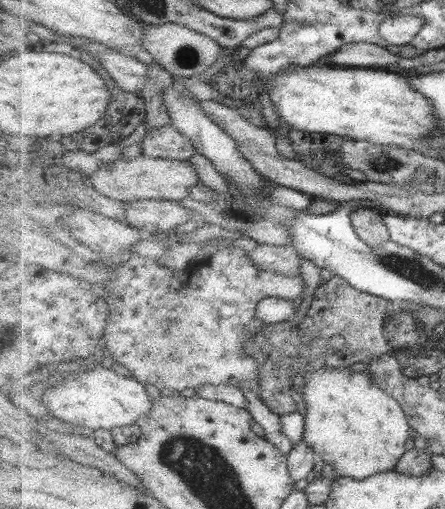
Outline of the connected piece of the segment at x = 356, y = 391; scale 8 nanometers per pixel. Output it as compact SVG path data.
M325 366L314 372L308 372L305 376L305 387L303 389L303 397L305 399L305 405L307 406L307 430L305 433L305 440L317 451L317 453L324 459L325 462L331 464L340 477L352 477L362 481L368 477L378 475L378 473L384 473L390 471L390 469L397 469L397 465L401 462L401 459L408 453L411 448L412 437L416 435L413 427L411 426L409 414L406 413L401 401L391 396L382 386L379 386L372 376L369 376L366 371L356 372L348 368L335 368Z

